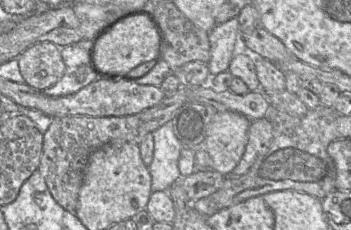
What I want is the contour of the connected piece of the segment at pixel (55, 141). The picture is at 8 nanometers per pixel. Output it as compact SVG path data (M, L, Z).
M179 87L171 96L134 115L119 117L65 116L53 118L43 134L43 150L38 171L44 178L55 201L65 210L76 213L79 192L90 155L112 141L139 145L144 137L169 122L175 112L190 101L191 88Z

